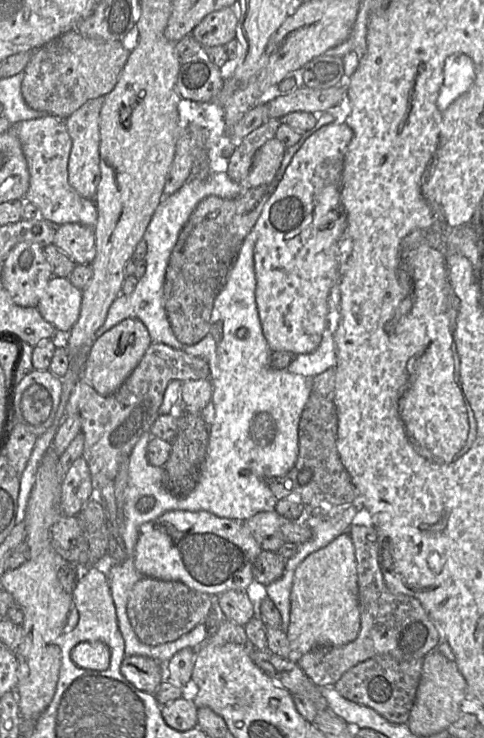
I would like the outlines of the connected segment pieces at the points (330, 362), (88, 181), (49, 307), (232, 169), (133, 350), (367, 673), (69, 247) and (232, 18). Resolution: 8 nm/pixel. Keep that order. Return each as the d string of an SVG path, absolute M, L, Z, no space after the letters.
M328 320L327 327L322 336L322 340L317 349L308 354L296 355L291 364L286 369L288 372L293 374L299 374L307 378L313 378L316 375L326 371L327 369L335 368L337 362L336 349L334 334L328 331Z
M104 96L90 99L64 120L72 140L68 162L68 181L79 195L87 199L95 198L101 180L99 124L103 102Z
M53 276L49 280L41 298L39 299L37 309L41 316L50 323L60 335L65 336L79 318L81 303L82 290L76 288L68 278Z
M270 118L265 124L248 134L240 143L237 143L226 171L232 180L241 184L246 183L256 152L268 140L276 137L281 124L283 124L282 120Z
M125 319L97 338L88 353L82 378L100 395L113 395L124 384L152 344L147 327L138 319Z
M376 655L346 671L334 685L339 694L357 704L372 708L388 721L408 721L422 675L424 659L398 660L389 655Z
M78 223L58 226L53 244L76 264L91 265L96 254L94 228Z
M232 7L208 14L193 30L192 36L203 48L225 46L236 39L237 15Z

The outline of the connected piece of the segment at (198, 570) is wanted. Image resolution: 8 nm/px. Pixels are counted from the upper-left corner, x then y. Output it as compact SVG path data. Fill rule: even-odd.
M174 510L141 525L134 565L143 578L181 582L196 591L217 597L229 590L246 590L253 583L253 564L262 551L245 521L221 518L206 511Z

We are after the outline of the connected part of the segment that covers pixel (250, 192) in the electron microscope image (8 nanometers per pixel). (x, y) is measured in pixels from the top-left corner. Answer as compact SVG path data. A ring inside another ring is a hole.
M270 185L247 187L235 199L208 196L197 205L183 227L170 256L163 290L167 318L179 342L195 345L210 331L215 299L227 281L245 238L274 194L269 190Z

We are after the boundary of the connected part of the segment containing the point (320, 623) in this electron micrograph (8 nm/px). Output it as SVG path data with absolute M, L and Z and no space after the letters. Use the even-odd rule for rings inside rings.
M343 533L327 546L310 554L297 567L291 591L290 623L286 634L292 653L300 657L316 647L342 646L352 642L359 631L360 610L355 550L348 533Z

